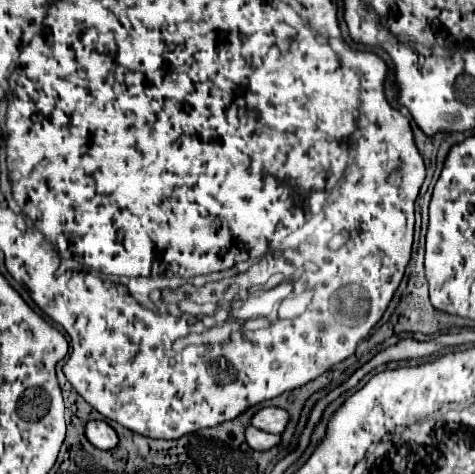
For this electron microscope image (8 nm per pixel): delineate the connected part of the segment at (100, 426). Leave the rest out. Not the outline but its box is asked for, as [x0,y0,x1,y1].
[86,420,118,450]

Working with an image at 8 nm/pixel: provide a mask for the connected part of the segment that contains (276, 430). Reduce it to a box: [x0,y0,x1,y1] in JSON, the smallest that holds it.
[250,406,290,434]

